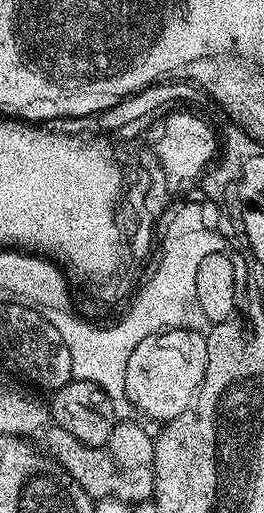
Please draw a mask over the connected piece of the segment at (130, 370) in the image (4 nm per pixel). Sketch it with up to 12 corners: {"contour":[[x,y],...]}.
{"contour":[[147,335],[126,363],[125,392],[164,424],[195,407],[206,335]]}

